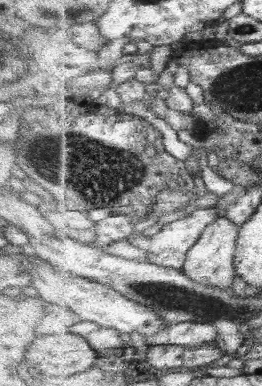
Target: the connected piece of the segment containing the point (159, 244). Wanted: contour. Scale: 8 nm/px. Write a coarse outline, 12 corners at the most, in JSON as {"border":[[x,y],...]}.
{"border":[[225,206],[194,210],[152,236],[132,236],[154,265],[182,269]]}

